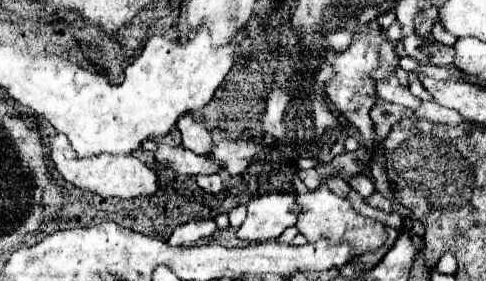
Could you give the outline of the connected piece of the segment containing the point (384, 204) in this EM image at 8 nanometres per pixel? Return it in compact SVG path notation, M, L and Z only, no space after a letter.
M374 192L374 194L368 198L368 204L372 204L372 206L378 208L378 210L392 212L392 202L390 202L386 196L382 196L380 192Z

